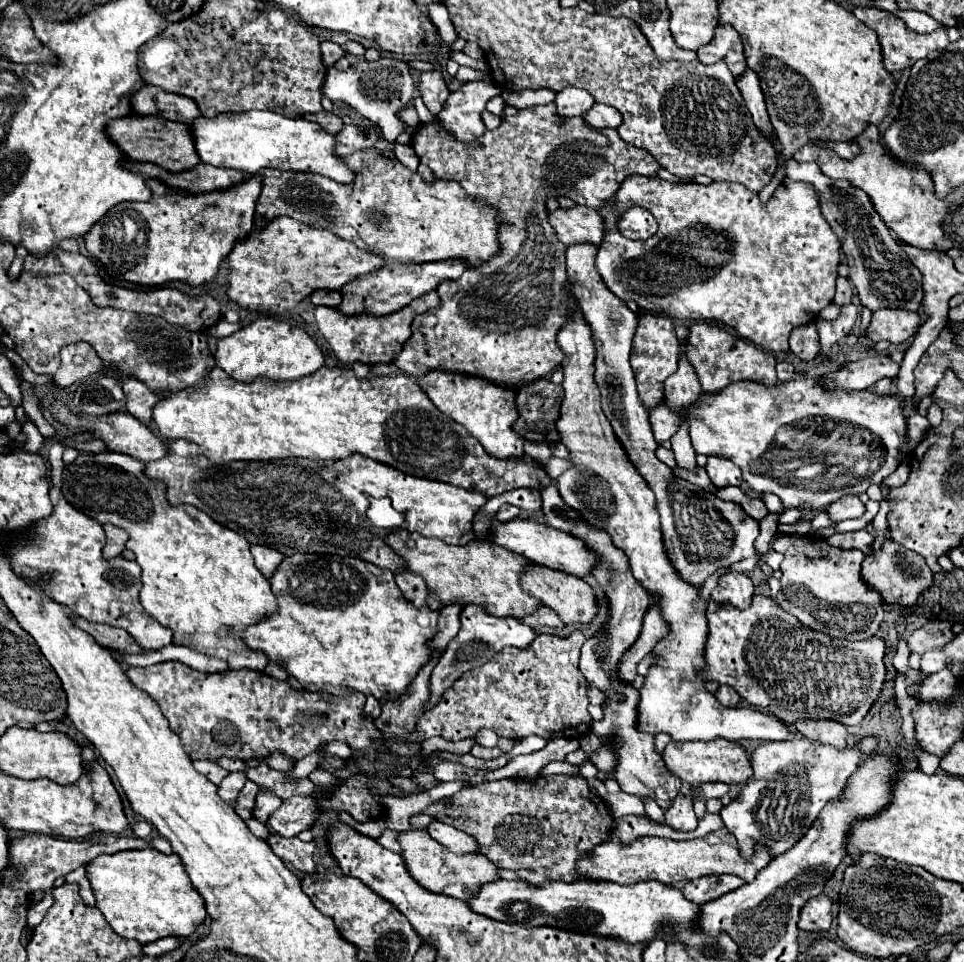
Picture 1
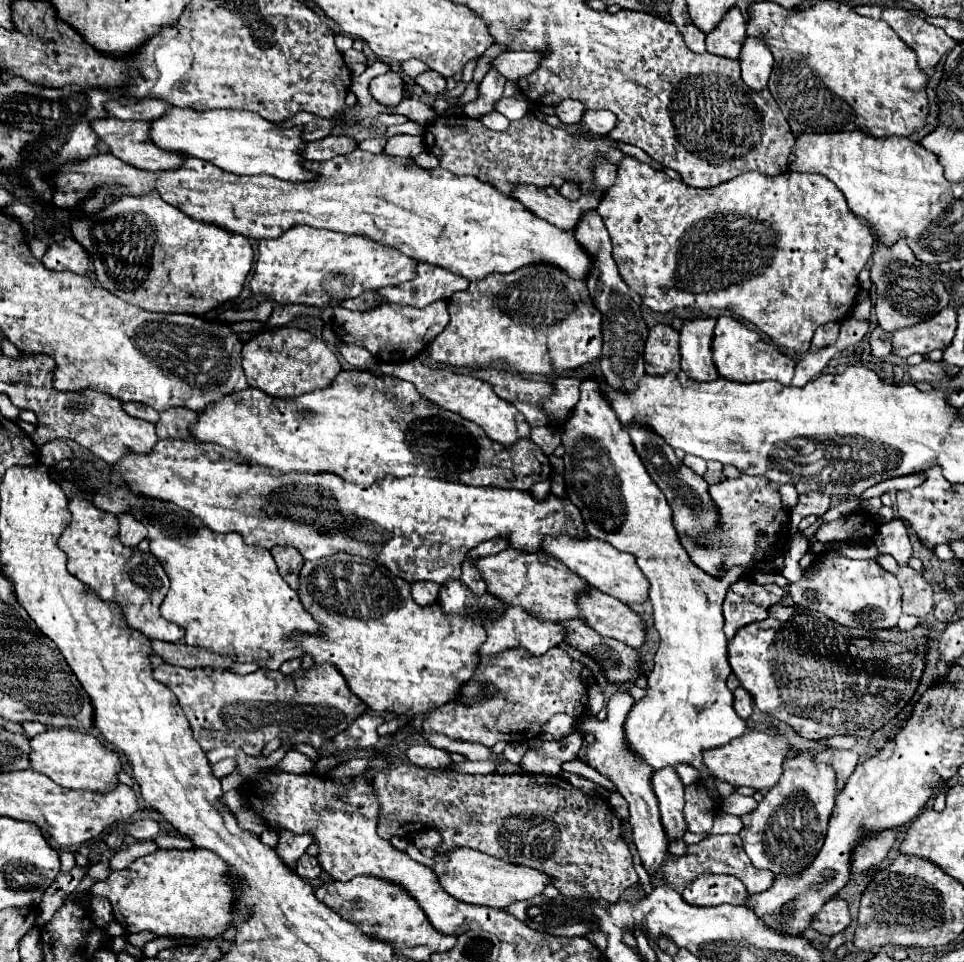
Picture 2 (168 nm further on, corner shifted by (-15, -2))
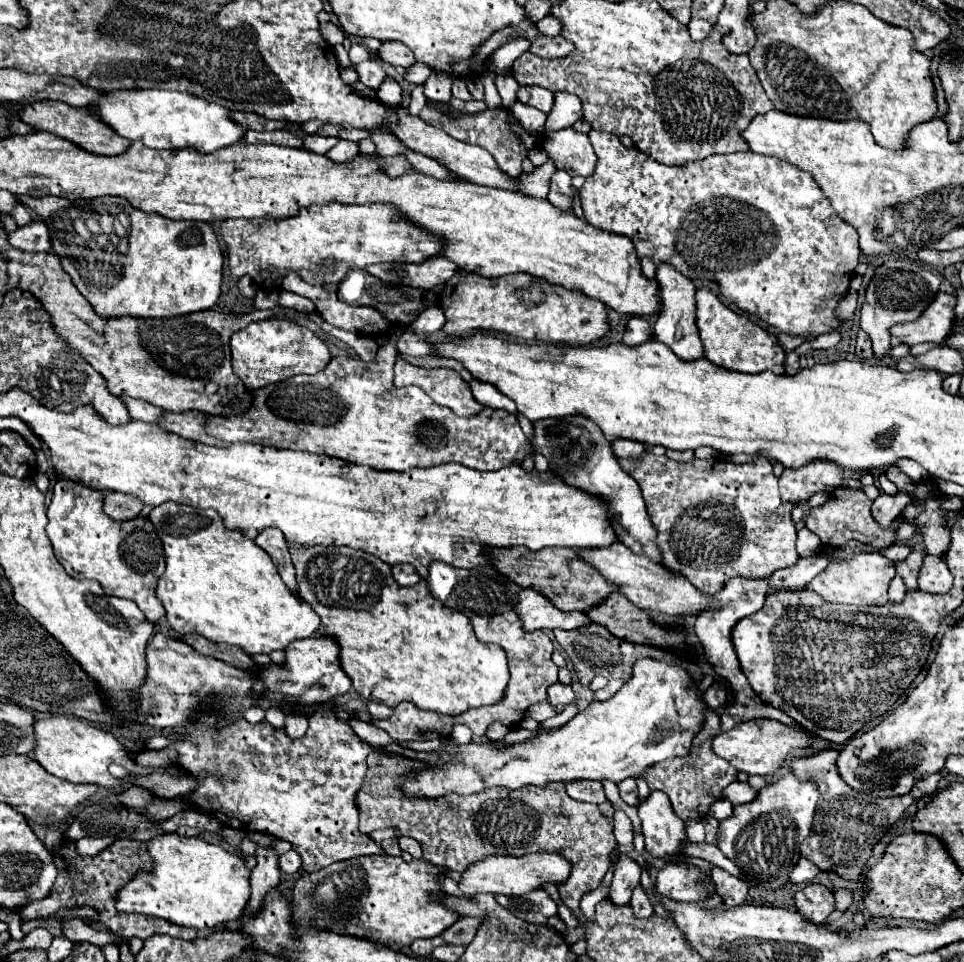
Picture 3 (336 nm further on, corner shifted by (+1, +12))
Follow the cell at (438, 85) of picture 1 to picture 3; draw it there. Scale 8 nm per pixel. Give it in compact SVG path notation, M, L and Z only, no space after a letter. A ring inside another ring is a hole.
M386 41L380 49L380 57L394 67L408 69L408 67L416 65L416 59L412 57L412 51L400 41Z

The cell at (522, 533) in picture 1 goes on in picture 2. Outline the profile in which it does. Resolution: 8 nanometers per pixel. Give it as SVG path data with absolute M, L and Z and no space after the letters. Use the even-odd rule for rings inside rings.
M560 537L560 539L544 539L544 551L548 551L548 555L554 555L562 563L566 563L574 573L578 573L588 583L592 583L592 587L624 601L626 605L642 605L648 601L650 583L640 571L640 567L636 565L634 557L628 553L616 551L610 543L604 543L594 537L588 537L588 541Z

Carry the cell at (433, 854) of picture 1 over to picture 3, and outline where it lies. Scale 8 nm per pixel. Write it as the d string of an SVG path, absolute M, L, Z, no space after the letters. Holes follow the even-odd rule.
M530 853L522 857L506 857L506 855L492 855L476 861L470 865L458 881L458 887L464 895L476 893L502 893L502 895L524 895L532 889L540 889L544 883L562 883L570 875L570 863L560 857L558 853Z

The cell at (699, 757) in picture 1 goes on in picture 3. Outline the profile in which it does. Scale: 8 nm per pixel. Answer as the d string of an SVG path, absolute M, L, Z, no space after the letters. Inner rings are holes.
M752 719L736 725L730 731L716 735L710 743L712 743L712 751L718 757L726 759L738 771L744 771L748 775L772 775L786 763L794 747L804 747L808 745L808 741L810 741L810 733L790 729L772 719Z

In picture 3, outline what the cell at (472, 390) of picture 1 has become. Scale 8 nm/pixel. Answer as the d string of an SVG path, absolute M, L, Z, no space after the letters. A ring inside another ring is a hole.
M398 357L394 375L396 387L418 385L438 405L450 407L458 417L472 417L484 409L484 405L474 399L468 383L454 369L422 369Z

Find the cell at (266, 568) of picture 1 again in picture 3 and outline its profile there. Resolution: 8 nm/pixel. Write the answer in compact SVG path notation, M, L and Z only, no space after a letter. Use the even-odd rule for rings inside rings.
M270 527L270 529L264 529L256 539L256 545L262 547L270 559L274 561L282 581L290 587L290 591L296 595L299 601L302 601L302 598L298 595L298 585L296 585L296 579L294 579L294 565L290 561L290 551L288 551L288 543L284 539L284 535L280 533L280 529L276 527Z

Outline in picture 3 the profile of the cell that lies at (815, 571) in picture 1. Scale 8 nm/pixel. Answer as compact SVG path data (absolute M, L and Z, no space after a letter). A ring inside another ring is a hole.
M858 553L848 559L832 561L820 575L812 581L812 591L818 593L828 603L848 603L848 605L884 605L888 603L888 583L896 575L894 563L880 553Z

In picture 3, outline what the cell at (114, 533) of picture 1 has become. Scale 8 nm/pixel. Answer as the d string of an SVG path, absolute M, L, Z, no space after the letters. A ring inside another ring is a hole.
M106 493L104 497L104 513L112 521L128 521L134 519L142 511L142 503L124 493Z

